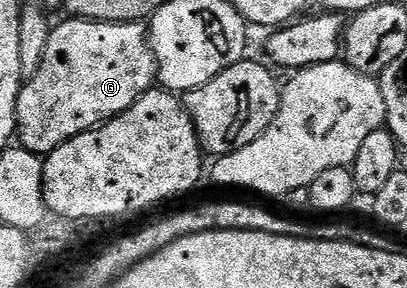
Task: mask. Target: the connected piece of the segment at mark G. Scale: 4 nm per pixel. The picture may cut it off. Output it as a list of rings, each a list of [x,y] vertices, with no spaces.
[[[75,16],[56,22],[48,38],[38,72],[20,88],[16,105],[16,134],[19,145],[46,156],[66,140],[87,130],[94,130],[114,116],[126,112],[157,81],[156,57],[148,43],[148,31],[140,22],[97,22]]]

